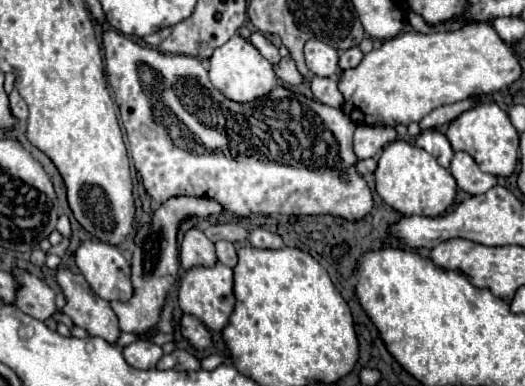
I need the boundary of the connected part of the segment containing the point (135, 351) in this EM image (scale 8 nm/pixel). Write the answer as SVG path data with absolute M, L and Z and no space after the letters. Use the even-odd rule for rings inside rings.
M139 339L139 341L123 347L123 357L135 369L151 369L163 357L163 351L159 345Z

